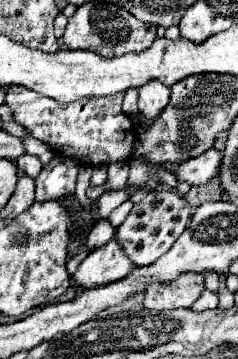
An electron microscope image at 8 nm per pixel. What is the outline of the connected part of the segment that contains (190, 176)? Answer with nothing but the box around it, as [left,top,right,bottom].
[175,149,221,185]

